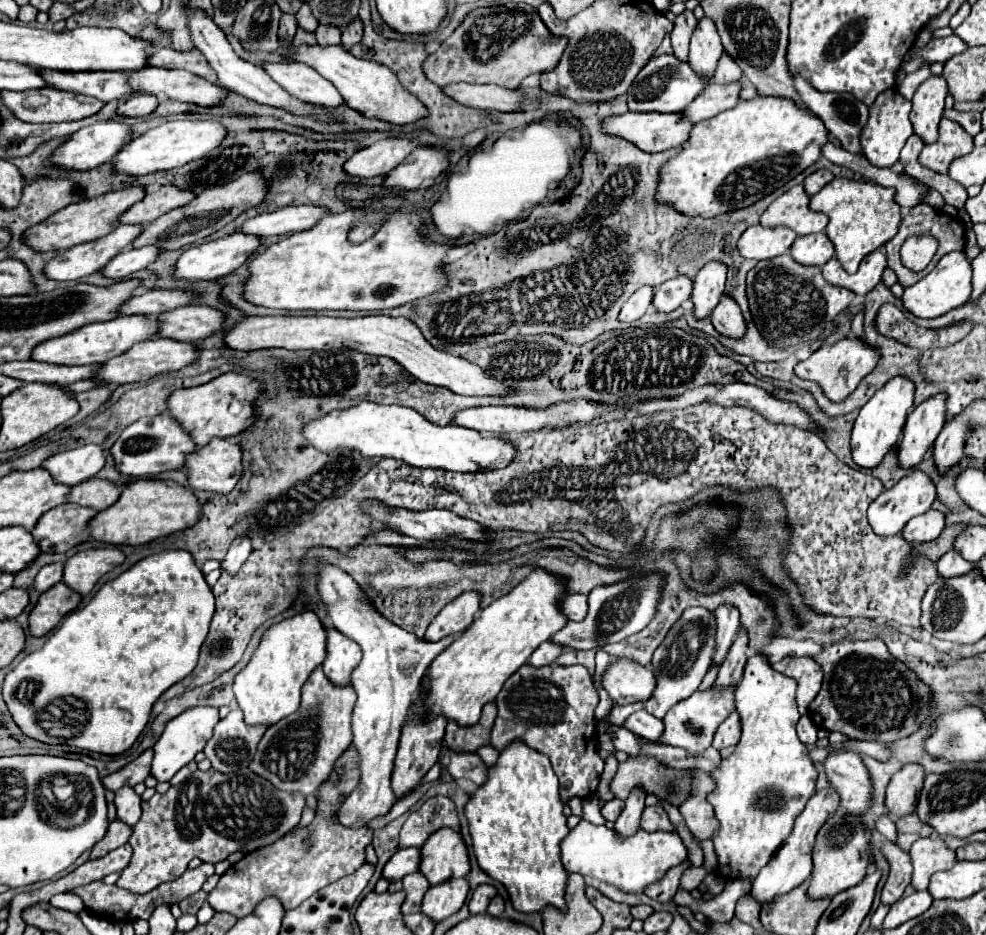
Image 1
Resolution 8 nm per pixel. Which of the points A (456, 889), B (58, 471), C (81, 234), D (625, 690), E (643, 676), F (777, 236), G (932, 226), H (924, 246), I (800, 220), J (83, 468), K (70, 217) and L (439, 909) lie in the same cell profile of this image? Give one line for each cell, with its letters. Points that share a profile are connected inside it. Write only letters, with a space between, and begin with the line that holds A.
A L
B J
C K
D E
F
G
H
I

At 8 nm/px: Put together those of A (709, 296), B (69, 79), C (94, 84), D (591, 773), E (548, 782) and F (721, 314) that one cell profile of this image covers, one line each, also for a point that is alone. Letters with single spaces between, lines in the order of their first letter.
A
B C
D
E
F

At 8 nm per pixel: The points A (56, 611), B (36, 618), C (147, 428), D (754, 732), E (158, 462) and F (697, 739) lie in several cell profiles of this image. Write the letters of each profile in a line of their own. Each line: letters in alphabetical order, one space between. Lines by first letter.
A B
C E
D
F

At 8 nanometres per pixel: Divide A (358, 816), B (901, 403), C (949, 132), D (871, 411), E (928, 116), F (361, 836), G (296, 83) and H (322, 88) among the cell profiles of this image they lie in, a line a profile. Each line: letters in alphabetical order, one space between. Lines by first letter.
A
B D
C
E
F
G H

